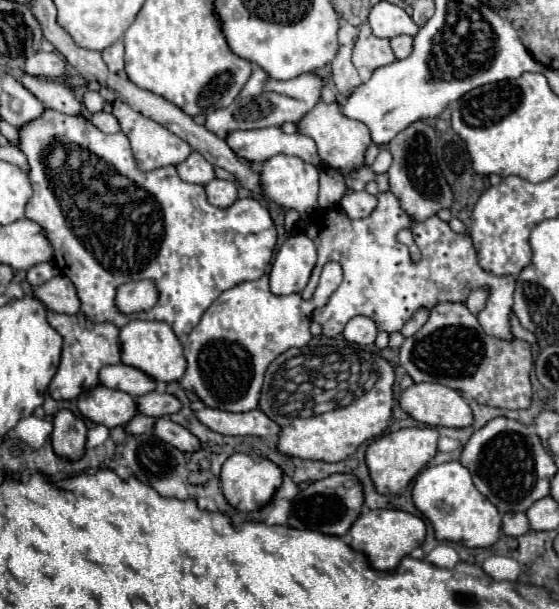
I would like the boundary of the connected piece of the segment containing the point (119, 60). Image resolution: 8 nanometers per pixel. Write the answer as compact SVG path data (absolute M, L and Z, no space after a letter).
M117 41L117 43L113 43L111 47L107 47L103 51L103 61L107 63L109 71L115 71L117 73L117 71L123 69L123 55L125 55L123 41Z

